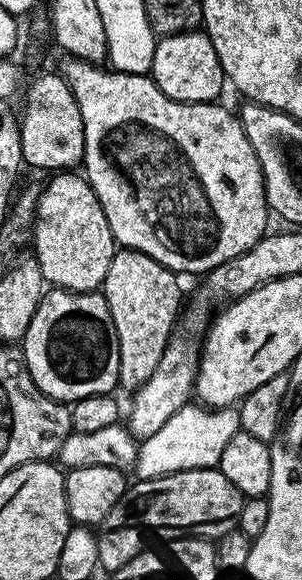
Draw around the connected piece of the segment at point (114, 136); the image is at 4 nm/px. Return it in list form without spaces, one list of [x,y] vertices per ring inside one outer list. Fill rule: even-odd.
[[[70,56],[62,60],[62,77],[67,79],[79,102],[81,120],[85,124],[85,152],[81,166],[120,247],[145,252],[145,256],[153,256],[153,260],[180,275],[203,276],[225,264],[225,260],[233,260],[251,250],[253,244],[263,239],[269,230],[263,173],[254,156],[243,158],[241,151],[230,150],[230,146],[247,146],[243,123],[234,113],[230,114],[215,102],[173,100],[157,88],[154,78],[145,74],[121,74]],[[203,186],[211,190],[211,198],[204,202]]]

